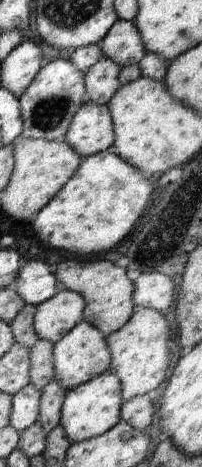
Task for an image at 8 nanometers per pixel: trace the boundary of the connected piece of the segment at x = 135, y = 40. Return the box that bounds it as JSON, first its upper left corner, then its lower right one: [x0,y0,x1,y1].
[98,19,147,66]

